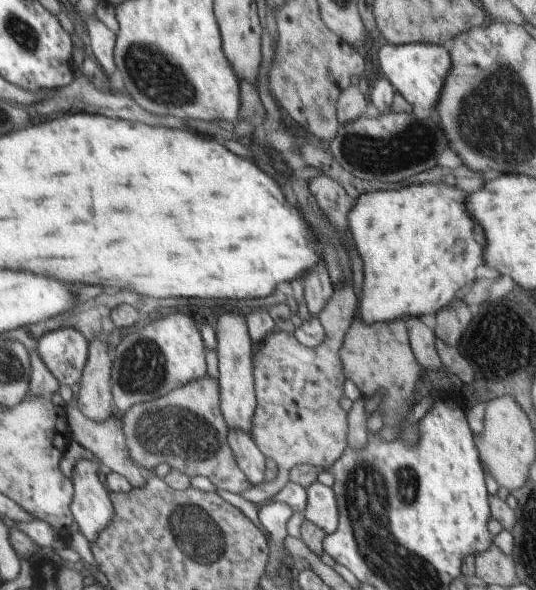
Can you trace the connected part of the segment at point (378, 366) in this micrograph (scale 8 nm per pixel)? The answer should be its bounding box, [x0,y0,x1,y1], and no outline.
[338,309,422,446]

